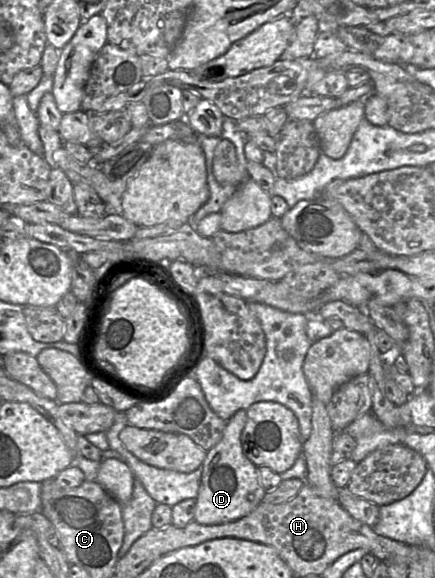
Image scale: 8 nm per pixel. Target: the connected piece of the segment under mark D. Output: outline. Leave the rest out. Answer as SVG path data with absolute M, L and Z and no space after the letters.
M246 410L237 411L227 421L221 440L207 451L201 466L202 479L193 520L201 525L220 525L239 520L254 511L267 493L260 483L258 468L243 452L241 434L246 421Z

